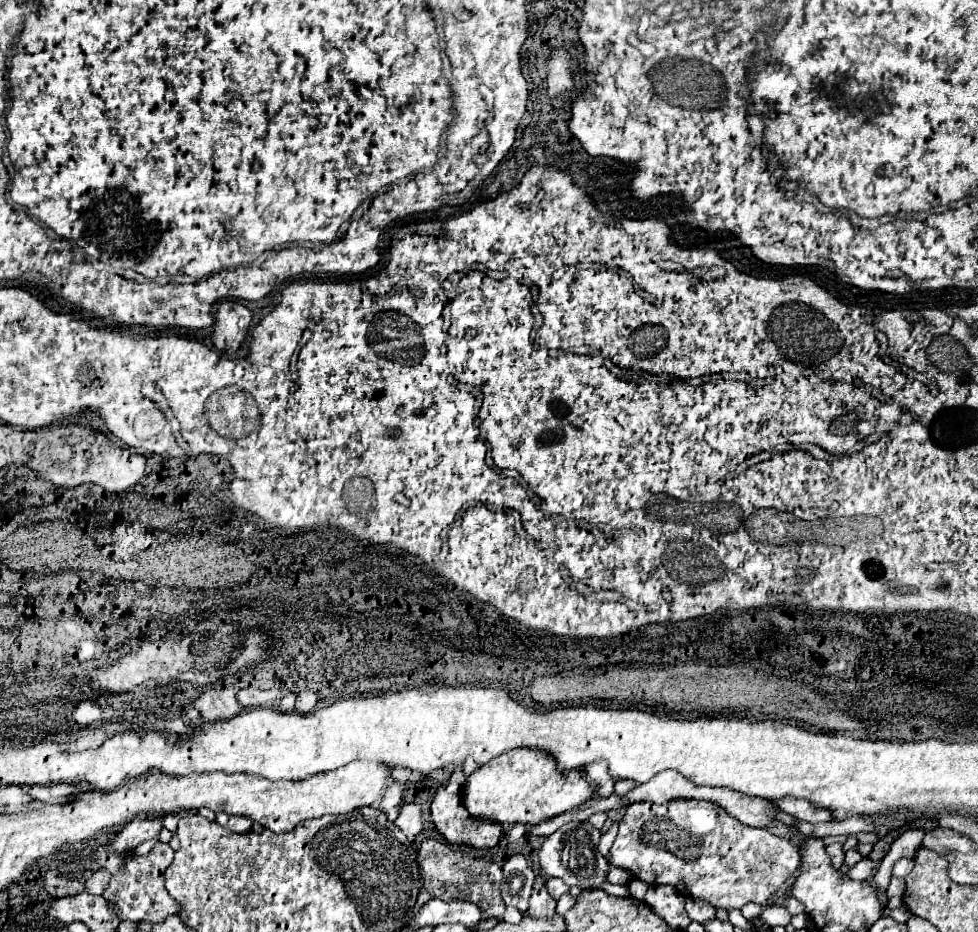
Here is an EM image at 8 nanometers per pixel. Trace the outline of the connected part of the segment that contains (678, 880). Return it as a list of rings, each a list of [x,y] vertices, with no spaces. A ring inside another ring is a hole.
[[[668,800],[664,804],[632,802],[618,824],[618,836],[610,848],[612,866],[626,868],[646,884],[670,884],[680,894],[706,900],[714,908],[738,910],[744,904],[766,904],[800,866],[800,850],[790,840],[778,838],[762,828],[742,824],[722,806],[706,800]]]

